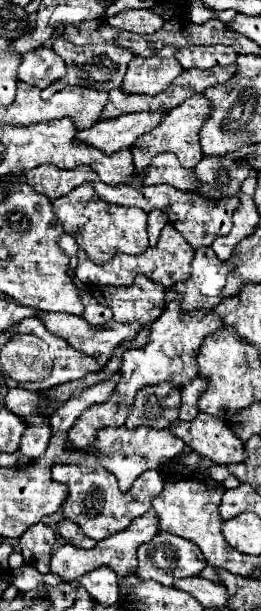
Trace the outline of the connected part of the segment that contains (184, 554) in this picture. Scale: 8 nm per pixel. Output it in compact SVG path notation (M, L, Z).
M158 532L154 536L154 540L142 544L138 548L138 568L136 568L136 578L140 580L156 580L164 586L172 586L178 578L186 578L186 576L198 576L198 572L206 566L206 560L200 552L200 548L196 548L196 544L192 544L186 538L168 534L168 532Z

